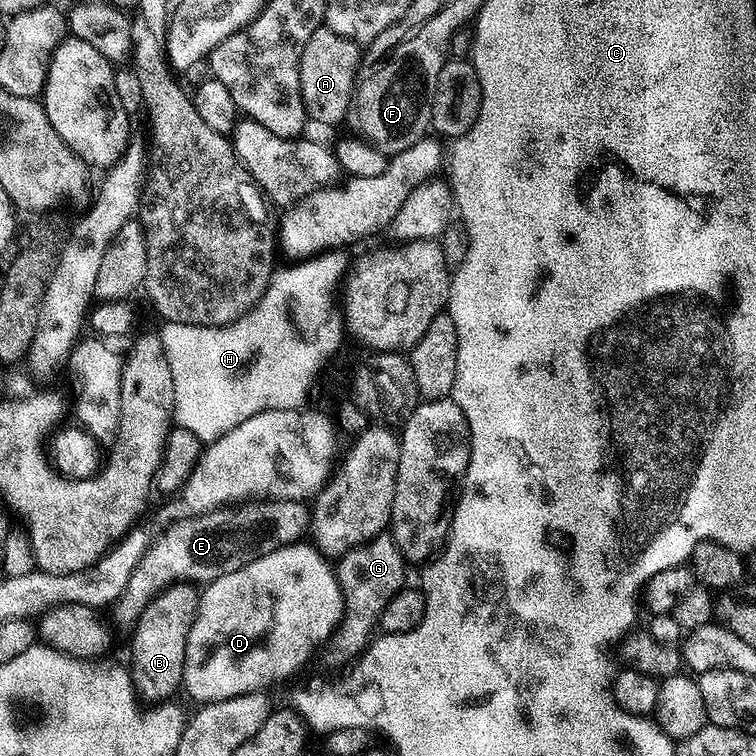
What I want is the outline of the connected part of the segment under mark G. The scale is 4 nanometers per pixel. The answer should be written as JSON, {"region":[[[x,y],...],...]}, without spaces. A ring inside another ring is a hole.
{"region":[[[388,534],[375,536],[372,540],[351,548],[349,552],[335,561],[336,580],[344,596],[344,615],[334,634],[334,639],[327,645],[330,663],[347,665],[364,651],[377,627],[386,602],[394,598],[399,588],[405,587],[404,568],[406,569],[404,555]]]}

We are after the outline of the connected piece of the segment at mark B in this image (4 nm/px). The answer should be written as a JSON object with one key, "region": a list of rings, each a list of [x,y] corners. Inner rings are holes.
{"region":[[[177,582],[151,600],[136,619],[132,632],[132,685],[144,702],[164,702],[183,685],[186,638],[196,616],[198,588],[192,582]]]}

